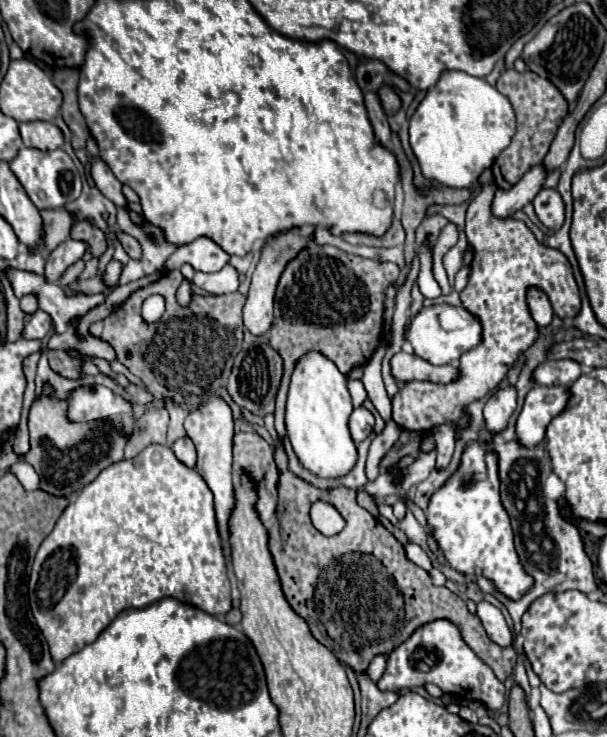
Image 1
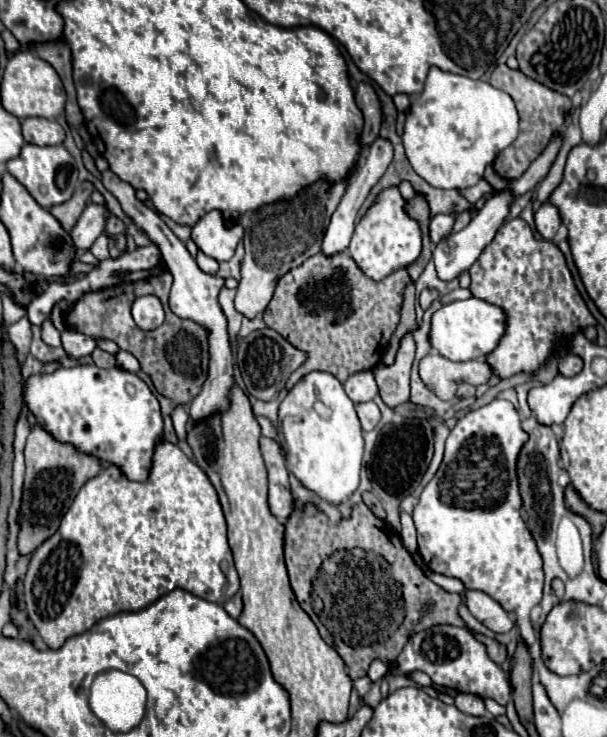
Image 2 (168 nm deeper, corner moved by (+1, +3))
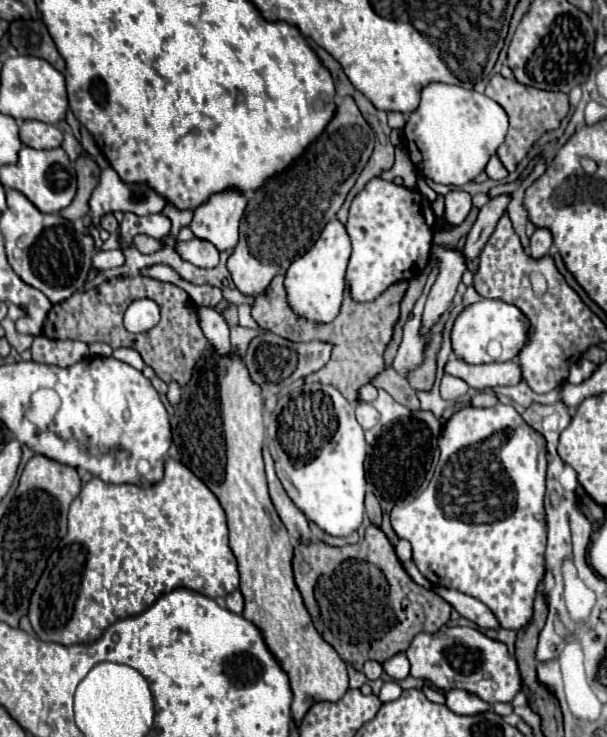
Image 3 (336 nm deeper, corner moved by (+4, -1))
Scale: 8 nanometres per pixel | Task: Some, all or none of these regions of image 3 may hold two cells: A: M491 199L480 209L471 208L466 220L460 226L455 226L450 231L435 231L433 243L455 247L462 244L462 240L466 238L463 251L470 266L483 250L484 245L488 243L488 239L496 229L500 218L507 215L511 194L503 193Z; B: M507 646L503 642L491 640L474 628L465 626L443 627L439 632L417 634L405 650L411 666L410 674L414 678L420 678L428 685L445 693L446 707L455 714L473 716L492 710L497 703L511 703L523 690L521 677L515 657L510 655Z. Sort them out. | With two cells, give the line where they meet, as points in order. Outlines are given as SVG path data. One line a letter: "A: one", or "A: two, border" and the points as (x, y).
A: two, border (479, 209), (467, 232), (466, 238)
B: two, border (445, 693), (453, 688), (465, 689), (479, 696), (491, 706)

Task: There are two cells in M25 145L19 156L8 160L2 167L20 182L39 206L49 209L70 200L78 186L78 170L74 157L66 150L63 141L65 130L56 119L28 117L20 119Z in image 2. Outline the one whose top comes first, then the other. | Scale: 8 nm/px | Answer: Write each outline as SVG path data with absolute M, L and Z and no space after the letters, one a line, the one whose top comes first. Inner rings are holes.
M28 117L20 119L20 123L25 143L55 146L63 143L66 138L65 130L56 119Z
M25 143L19 156L8 160L2 168L26 188L39 206L49 209L67 202L73 196L79 183L77 165L63 143L55 146L37 146L37 144Z

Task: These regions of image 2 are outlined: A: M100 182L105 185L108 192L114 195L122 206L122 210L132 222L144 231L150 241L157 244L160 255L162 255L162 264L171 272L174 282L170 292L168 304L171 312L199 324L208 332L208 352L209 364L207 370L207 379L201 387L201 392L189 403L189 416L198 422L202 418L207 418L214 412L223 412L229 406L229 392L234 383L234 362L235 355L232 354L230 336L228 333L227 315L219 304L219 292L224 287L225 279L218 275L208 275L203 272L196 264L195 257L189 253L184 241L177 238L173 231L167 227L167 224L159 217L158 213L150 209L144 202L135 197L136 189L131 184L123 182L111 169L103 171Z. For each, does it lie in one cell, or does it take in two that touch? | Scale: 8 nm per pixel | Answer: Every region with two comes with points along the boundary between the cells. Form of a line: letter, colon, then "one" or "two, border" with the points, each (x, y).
A: one

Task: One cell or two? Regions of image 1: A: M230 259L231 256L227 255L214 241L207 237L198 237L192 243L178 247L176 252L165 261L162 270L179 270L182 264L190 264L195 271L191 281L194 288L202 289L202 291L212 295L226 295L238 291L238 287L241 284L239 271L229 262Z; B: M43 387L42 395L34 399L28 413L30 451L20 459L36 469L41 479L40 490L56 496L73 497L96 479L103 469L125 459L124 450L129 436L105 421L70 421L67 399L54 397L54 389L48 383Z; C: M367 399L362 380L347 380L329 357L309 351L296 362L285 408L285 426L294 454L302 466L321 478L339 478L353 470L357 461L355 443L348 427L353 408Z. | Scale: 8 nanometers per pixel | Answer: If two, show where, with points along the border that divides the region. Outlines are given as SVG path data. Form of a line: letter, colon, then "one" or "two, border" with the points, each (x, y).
A: two, border (228, 262), (215, 272), (202, 272), (199, 270), (195, 272)
B: one
C: two, border (347, 380), (346, 385), (353, 407)

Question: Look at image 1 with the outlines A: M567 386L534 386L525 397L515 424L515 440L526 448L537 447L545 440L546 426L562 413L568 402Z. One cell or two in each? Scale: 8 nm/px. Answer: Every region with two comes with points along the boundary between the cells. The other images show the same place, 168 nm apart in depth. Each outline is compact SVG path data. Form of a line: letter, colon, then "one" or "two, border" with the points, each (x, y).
A: one

